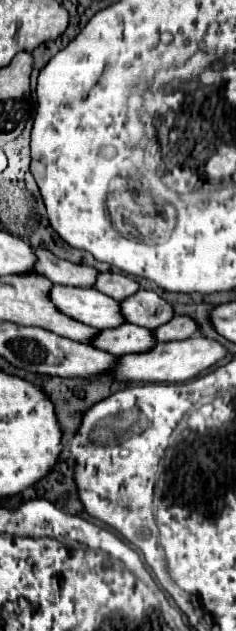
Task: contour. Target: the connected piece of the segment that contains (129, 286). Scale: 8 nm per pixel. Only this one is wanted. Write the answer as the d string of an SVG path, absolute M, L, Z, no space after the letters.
M99 272L99 278L95 280L95 290L107 294L109 298L115 300L123 300L131 294L135 294L135 290L139 290L139 284L133 278L127 278L123 274L113 274L113 272Z

